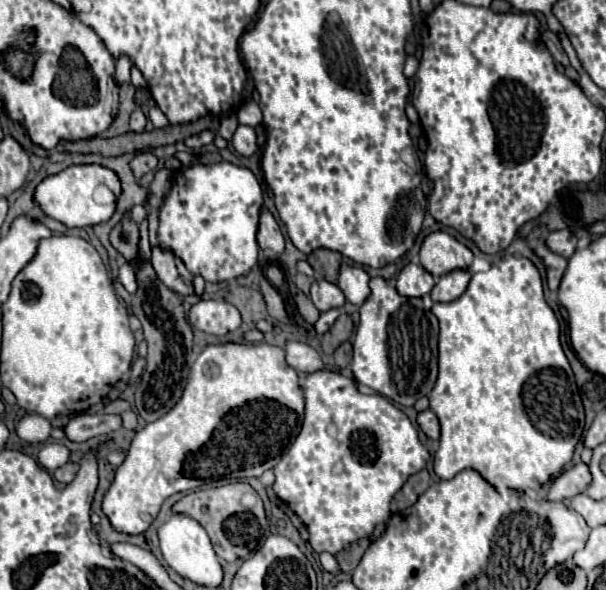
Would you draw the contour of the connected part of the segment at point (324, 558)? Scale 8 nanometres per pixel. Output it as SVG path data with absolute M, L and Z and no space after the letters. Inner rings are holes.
M322 552L320 554L320 562L324 570L335 574L340 573L339 565L335 560L334 555L328 552Z

